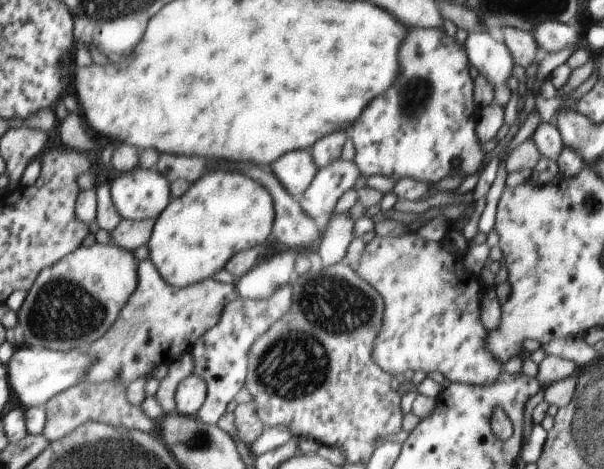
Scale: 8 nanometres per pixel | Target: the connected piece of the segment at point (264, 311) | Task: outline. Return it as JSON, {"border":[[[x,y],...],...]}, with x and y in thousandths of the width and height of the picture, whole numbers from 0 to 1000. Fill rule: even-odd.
{"border":[[[469,608],[460,623],[437,638],[386,638],[369,655],[361,689],[339,706],[328,727],[318,736],[315,761],[320,761],[318,797],[336,806],[343,819],[343,842],[331,870],[328,898],[343,904],[358,904],[364,885],[402,821],[407,804],[407,761],[411,744],[454,684],[467,676],[470,663],[480,659],[483,612]]]}

